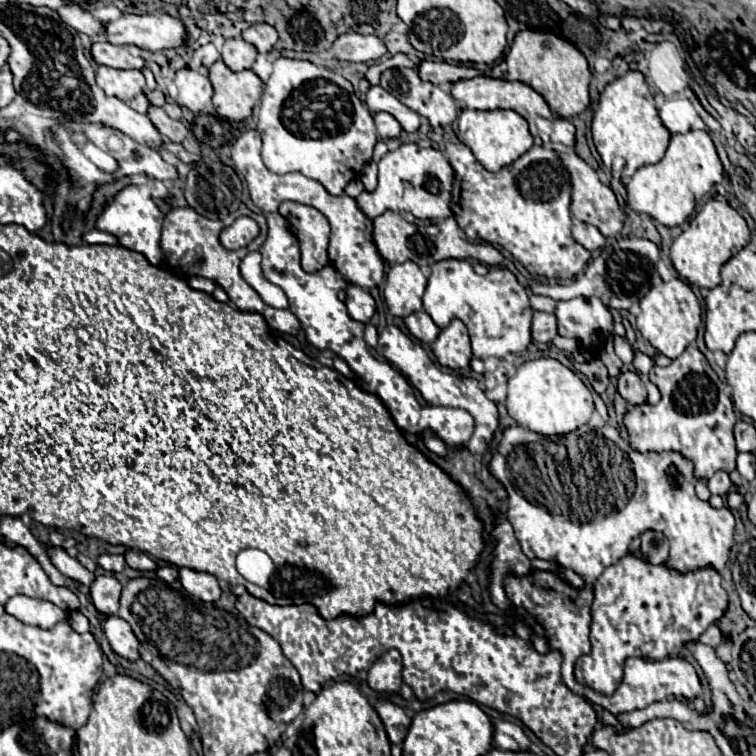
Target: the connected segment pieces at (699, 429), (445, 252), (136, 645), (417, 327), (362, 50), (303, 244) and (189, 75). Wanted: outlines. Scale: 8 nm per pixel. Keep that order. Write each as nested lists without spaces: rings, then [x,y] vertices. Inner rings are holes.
[[[690,343],[686,351],[672,361],[672,365],[658,367],[658,375],[654,379],[658,379],[662,393],[660,403],[634,405],[624,415],[632,449],[640,453],[668,449],[680,451],[694,461],[696,477],[700,479],[710,479],[716,471],[734,471],[738,449],[732,435],[732,427],[736,423],[732,399],[726,393],[726,383],[718,379],[696,343]]]
[[[384,211],[382,215],[378,215],[374,219],[374,243],[386,261],[396,261],[396,263],[414,261],[420,267],[432,265],[432,263],[442,261],[442,259],[468,259],[468,257],[474,257],[474,259],[494,267],[494,265],[500,265],[504,259],[498,253],[498,249],[494,249],[492,245],[472,245],[466,239],[462,239],[458,233],[458,223],[454,217],[448,217],[440,223],[430,223],[430,225],[426,225],[426,233],[424,231],[420,233],[418,225],[404,221],[394,211]]]
[[[108,617],[104,623],[104,633],[112,645],[112,649],[128,659],[128,661],[138,661],[140,659],[140,641],[136,639],[134,631],[130,629],[130,625],[120,619],[120,617]]]
[[[424,309],[408,315],[408,317],[404,319],[404,323],[406,323],[408,331],[410,331],[416,339],[420,339],[422,343],[432,343],[432,341],[438,337],[438,333],[440,333],[440,327],[432,321],[432,317],[430,317]]]
[[[344,33],[336,39],[332,53],[340,61],[374,61],[386,53],[384,39],[378,35]]]
[[[288,201],[286,205],[286,219],[300,243],[304,271],[318,271],[328,265],[328,219],[318,209],[294,201]]]
[[[180,69],[176,73],[176,87],[178,87],[178,105],[188,107],[192,113],[202,111],[204,105],[208,105],[212,99],[210,79],[192,69]]]

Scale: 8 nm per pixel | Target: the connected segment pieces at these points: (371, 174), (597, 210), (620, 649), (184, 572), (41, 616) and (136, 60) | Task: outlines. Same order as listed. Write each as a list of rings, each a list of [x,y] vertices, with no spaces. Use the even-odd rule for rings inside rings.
[[[370,161],[368,167],[364,167],[364,171],[362,171],[362,183],[364,183],[364,187],[368,187],[368,191],[372,191],[376,187],[376,183],[378,183],[376,175],[378,175],[376,173],[376,163]]]
[[[556,151],[556,155],[558,155],[558,159],[562,161],[562,165],[570,173],[570,183],[572,183],[572,205],[570,205],[570,211],[572,211],[574,219],[584,221],[584,223],[592,223],[594,227],[598,227],[602,231],[604,237],[618,235],[622,231],[626,213],[620,209],[620,205],[616,201],[616,195],[612,193],[612,189],[608,185],[604,185],[598,179],[596,171],[586,161],[582,161],[574,151],[568,151],[568,153]]]
[[[628,553],[620,563],[608,567],[592,587],[592,651],[576,661],[576,681],[610,695],[622,679],[622,663],[628,657],[676,657],[684,643],[698,641],[706,627],[726,611],[728,595],[720,581],[722,577],[712,567],[680,575],[666,565],[650,565]]]
[[[178,569],[180,573],[180,583],[182,587],[202,599],[204,603],[212,603],[212,601],[218,601],[220,597],[220,585],[218,585],[218,579],[214,575],[208,575],[208,573],[198,573],[198,571],[192,571],[192,569]]]
[[[16,595],[4,605],[6,613],[18,617],[20,621],[28,625],[38,627],[54,627],[60,621],[66,621],[66,611],[56,607],[50,601],[44,599],[32,599],[26,595]]]
[[[106,39],[92,43],[92,59],[98,65],[108,65],[116,69],[142,69],[146,63],[142,57],[134,57],[126,45],[114,45]]]

